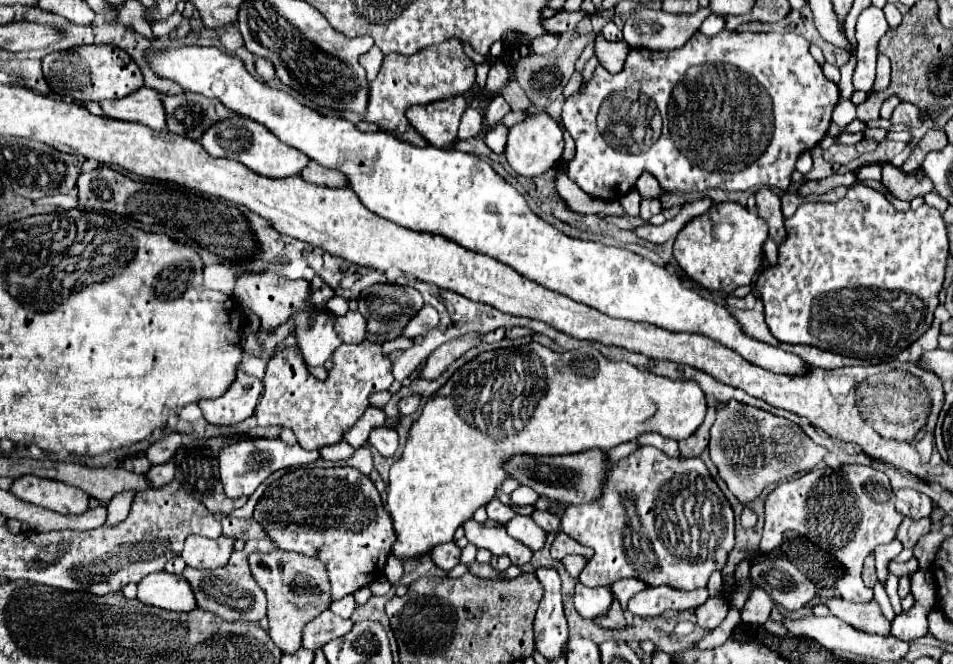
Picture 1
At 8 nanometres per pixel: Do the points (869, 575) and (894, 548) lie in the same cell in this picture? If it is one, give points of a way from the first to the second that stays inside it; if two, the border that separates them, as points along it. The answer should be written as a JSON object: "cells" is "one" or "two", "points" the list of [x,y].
{"cells":"two","points":[[872,553],[873,555],[875,555],[875,567],[877,569],[878,581]]}

